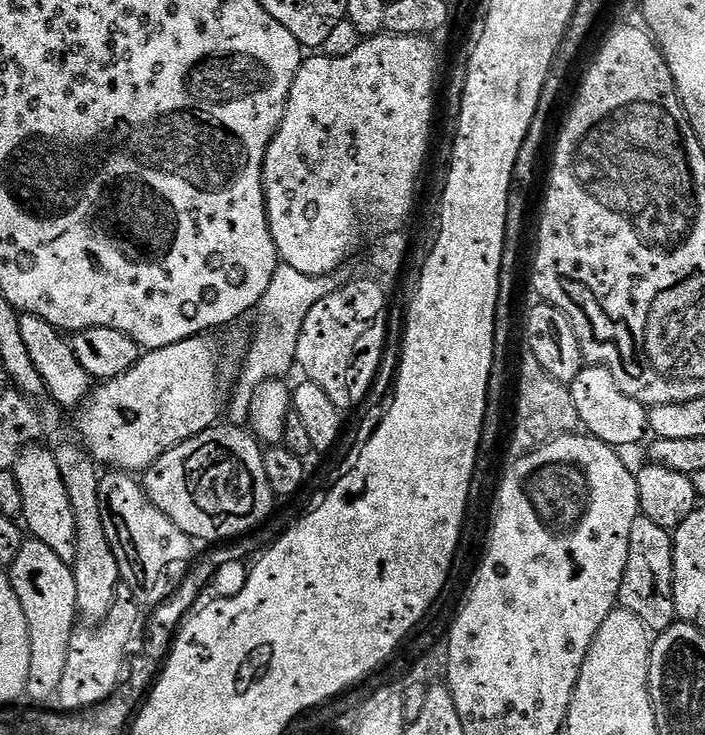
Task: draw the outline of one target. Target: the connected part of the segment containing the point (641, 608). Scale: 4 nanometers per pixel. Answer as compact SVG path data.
M642 514L636 517L634 526L630 526L630 554L618 604L638 614L652 634L665 632L677 623L672 593L672 538L673 533L669 529L650 522L650 518Z

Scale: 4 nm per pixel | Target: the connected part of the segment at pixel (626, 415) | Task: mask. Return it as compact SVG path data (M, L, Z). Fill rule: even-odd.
M585 366L578 378L574 378L570 391L574 406L578 406L578 418L587 435L595 436L603 444L609 444L617 450L625 450L631 444L645 443L644 435L647 437L650 432L648 408L630 398L630 394L626 394L626 390L618 386L618 381L614 379L614 374L610 374L610 370L599 366Z

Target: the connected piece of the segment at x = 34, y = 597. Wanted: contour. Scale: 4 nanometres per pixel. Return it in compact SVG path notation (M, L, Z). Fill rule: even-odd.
M35 538L25 539L18 558L10 565L14 594L22 602L26 626L30 630L30 674L26 689L27 699L50 701L57 695L70 640L77 631L76 583L69 564L62 562L46 542Z

